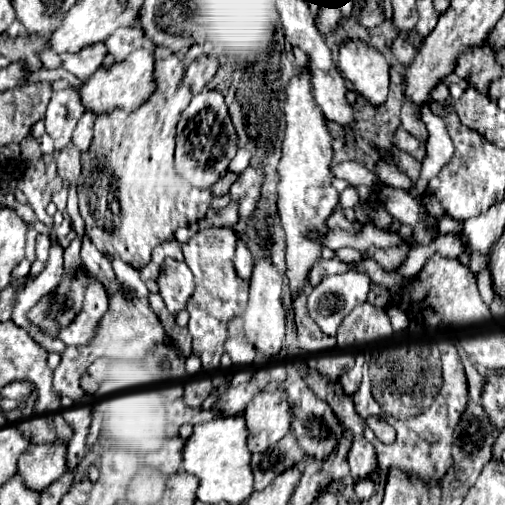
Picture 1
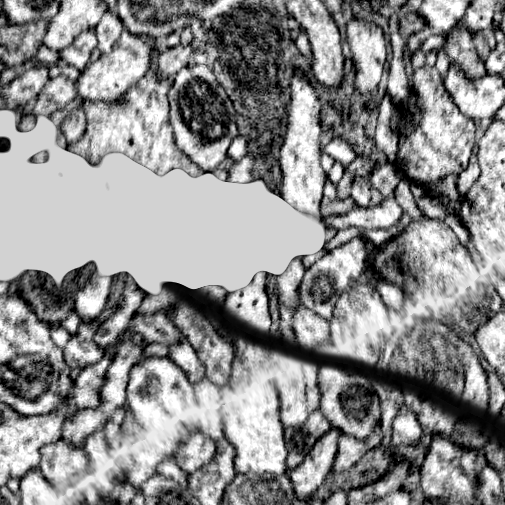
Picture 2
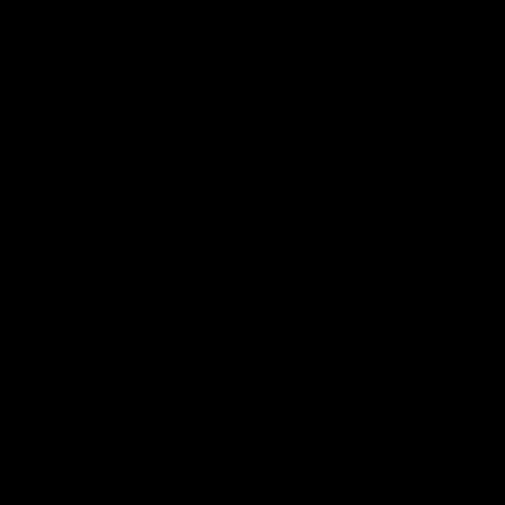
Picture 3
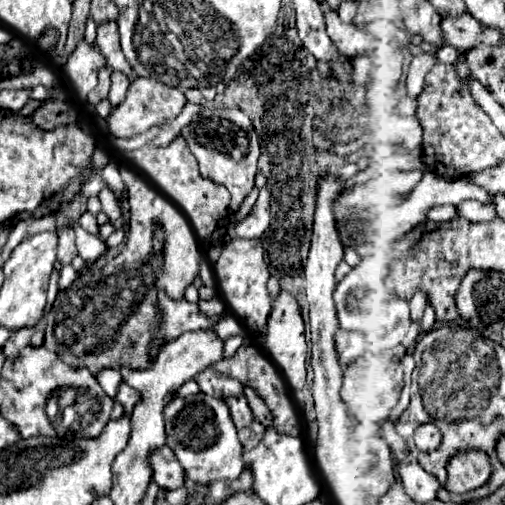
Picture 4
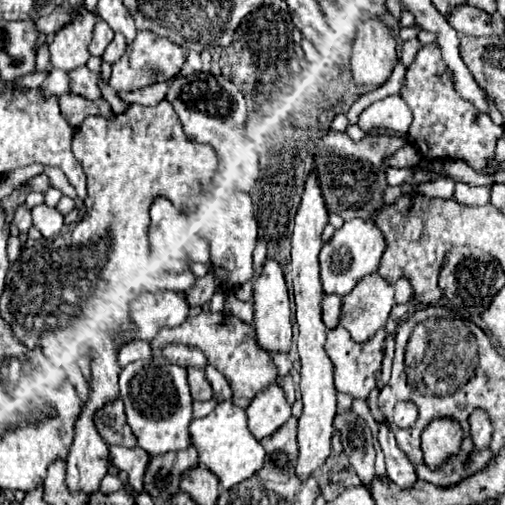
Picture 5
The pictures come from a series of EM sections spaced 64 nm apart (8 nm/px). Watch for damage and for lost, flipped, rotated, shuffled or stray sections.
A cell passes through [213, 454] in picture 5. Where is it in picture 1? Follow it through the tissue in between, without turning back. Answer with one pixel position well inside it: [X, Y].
[217, 453]

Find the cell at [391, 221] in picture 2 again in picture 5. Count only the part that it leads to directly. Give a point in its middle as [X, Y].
[441, 188]

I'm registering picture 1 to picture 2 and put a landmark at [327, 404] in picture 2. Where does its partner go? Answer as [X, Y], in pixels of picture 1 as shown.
[291, 433]

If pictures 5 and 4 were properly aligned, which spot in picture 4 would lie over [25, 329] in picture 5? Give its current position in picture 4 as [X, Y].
[70, 361]

